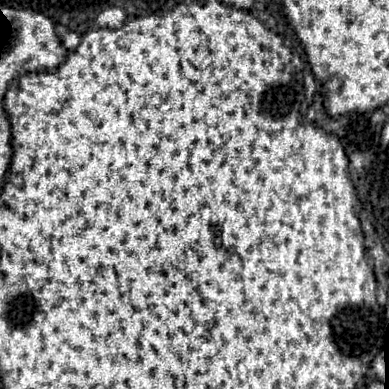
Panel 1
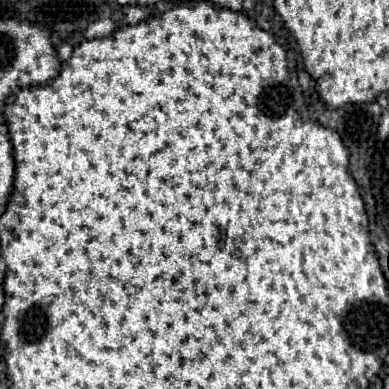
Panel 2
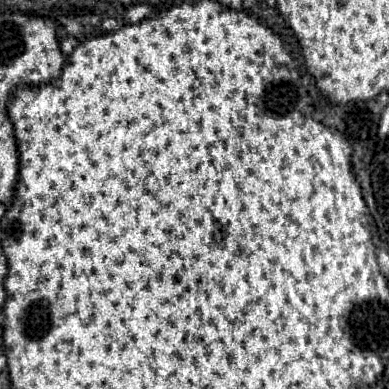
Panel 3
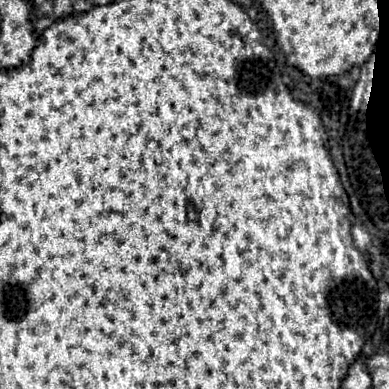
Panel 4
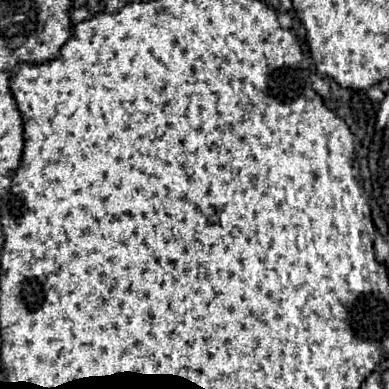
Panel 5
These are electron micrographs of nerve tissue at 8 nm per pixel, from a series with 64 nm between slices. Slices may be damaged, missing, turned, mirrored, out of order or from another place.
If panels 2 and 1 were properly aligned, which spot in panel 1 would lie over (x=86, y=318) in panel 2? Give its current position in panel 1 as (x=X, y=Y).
(x=78, y=305)

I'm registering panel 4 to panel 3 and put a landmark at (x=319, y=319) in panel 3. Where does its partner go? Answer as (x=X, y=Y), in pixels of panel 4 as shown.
(x=295, y=297)

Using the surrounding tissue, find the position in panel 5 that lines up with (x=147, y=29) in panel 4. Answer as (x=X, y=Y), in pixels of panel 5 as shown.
(x=179, y=31)

